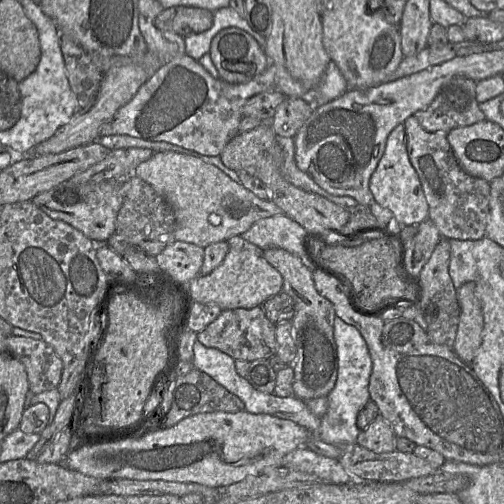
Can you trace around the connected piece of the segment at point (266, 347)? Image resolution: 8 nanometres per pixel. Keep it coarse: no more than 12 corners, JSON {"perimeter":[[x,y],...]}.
{"perimeter":[[262,306],[222,310],[197,333],[206,347],[252,362],[276,354]]}

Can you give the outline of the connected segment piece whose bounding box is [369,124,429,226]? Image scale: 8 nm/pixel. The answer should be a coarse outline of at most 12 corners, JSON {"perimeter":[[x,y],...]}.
{"perimeter":[[404,124],[389,134],[369,181],[402,226],[429,218]]}

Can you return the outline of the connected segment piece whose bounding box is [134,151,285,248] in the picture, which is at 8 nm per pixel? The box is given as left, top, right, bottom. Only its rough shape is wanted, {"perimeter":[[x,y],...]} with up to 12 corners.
{"perimeter":[[155,152],[134,175],[205,248],[285,215],[202,159]]}

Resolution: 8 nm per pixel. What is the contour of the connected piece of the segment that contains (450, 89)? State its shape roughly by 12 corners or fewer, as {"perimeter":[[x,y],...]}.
{"perimeter":[[456,76],[415,117],[428,132],[486,119],[477,82]]}

